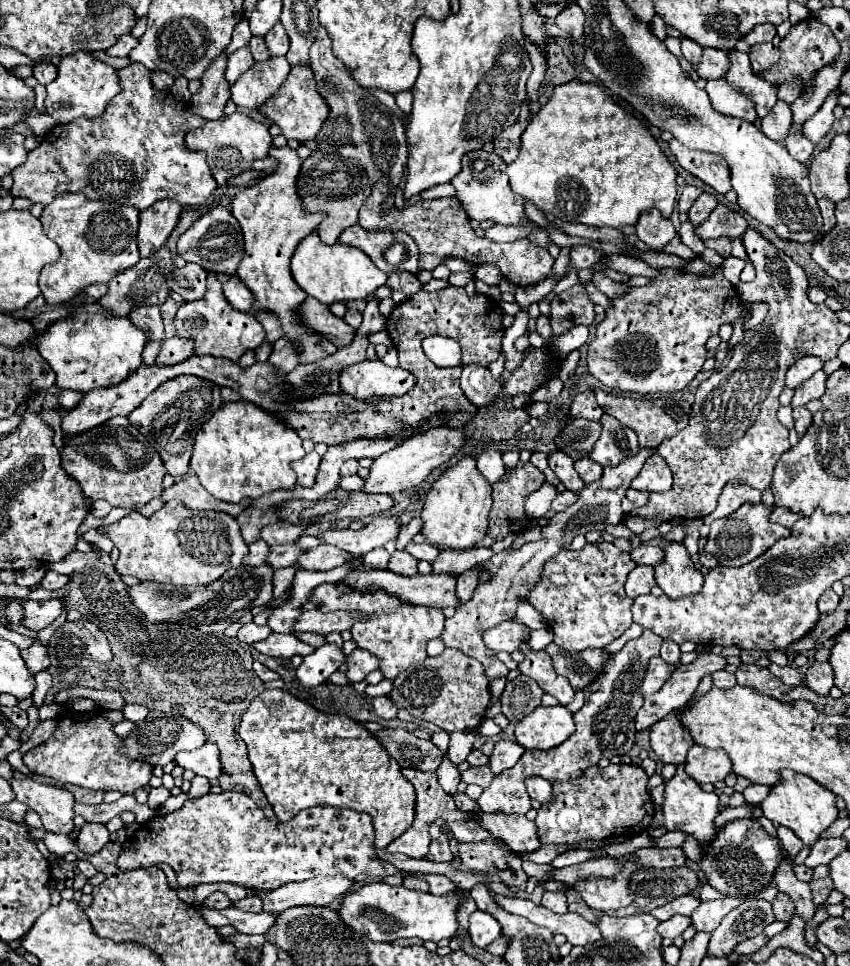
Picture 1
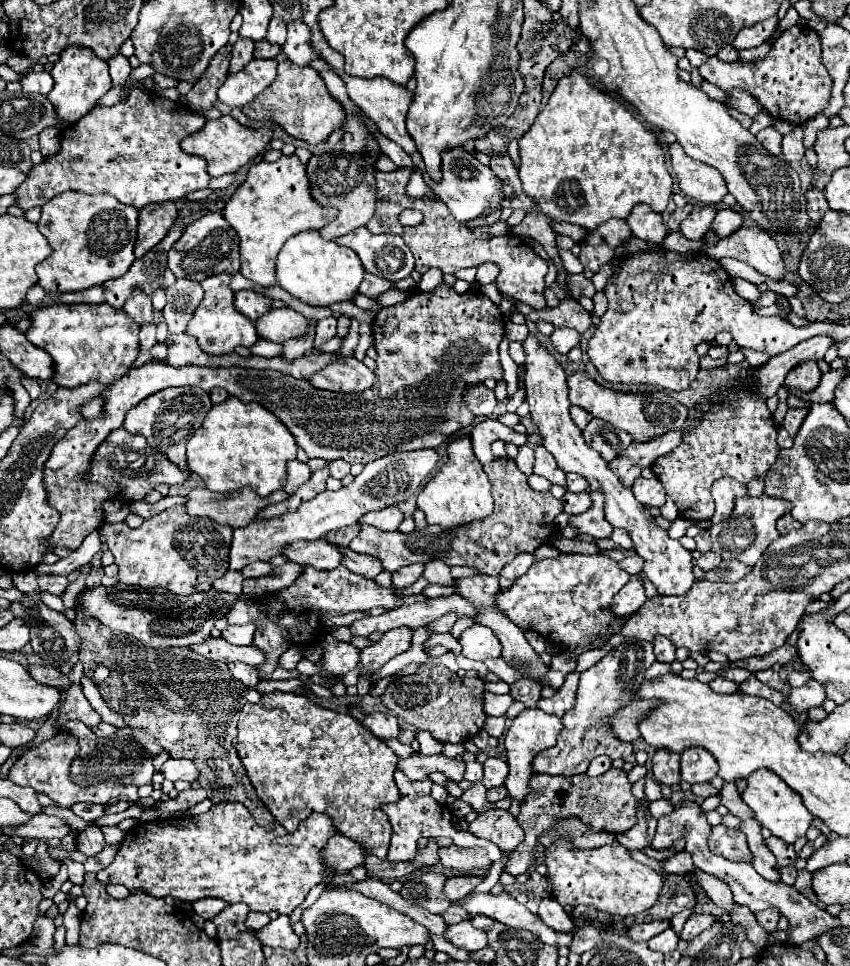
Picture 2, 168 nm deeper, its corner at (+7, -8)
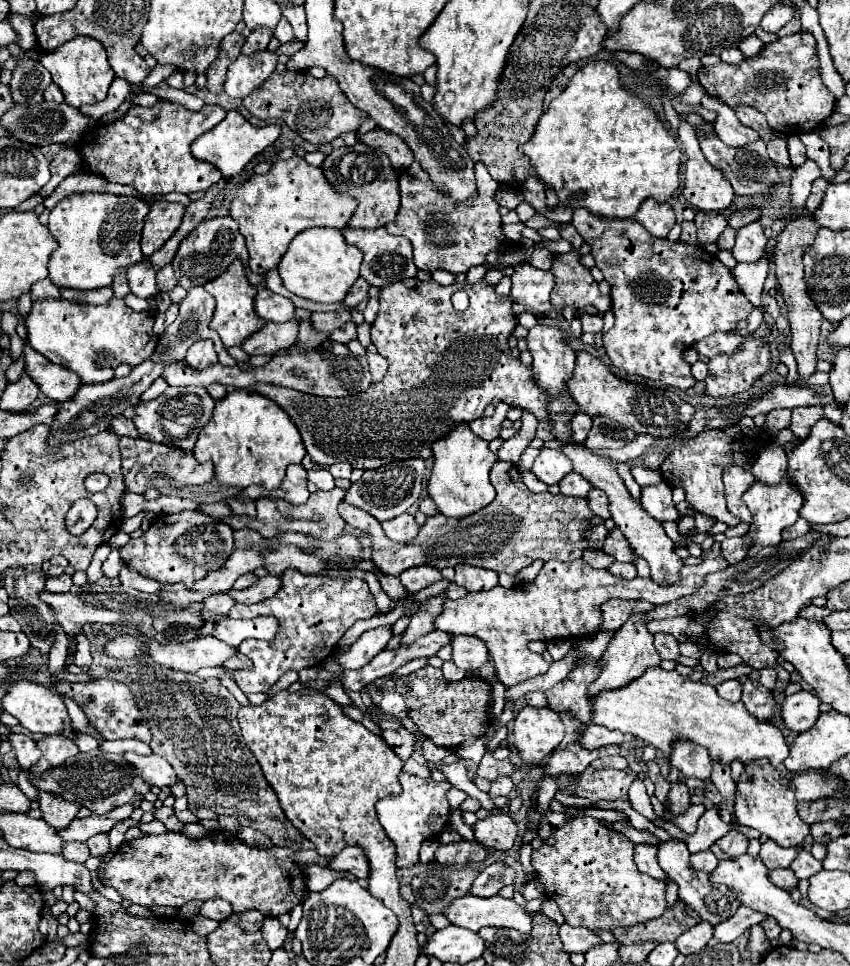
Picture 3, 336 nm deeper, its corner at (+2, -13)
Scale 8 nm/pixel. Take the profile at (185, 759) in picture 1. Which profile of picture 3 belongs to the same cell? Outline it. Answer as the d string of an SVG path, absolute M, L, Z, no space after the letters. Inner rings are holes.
M123 752L123 760L127 760L127 764L131 764L135 772L139 772L139 776L143 776L143 780L147 780L147 784L151 786L163 788L179 780L175 770L167 760L163 760L163 756L157 754L141 756L135 752Z

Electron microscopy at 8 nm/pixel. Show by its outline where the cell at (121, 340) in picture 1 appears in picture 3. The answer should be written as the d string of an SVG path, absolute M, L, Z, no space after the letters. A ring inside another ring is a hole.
M123 268L115 272L111 290L115 292L115 300L111 300L111 304L101 306L75 304L69 300L55 300L55 298L35 300L31 312L25 318L31 348L41 352L53 364L65 366L75 374L79 374L83 384L111 380L119 364L137 366L145 362L159 344L159 336L153 332L155 312L153 310L133 312L125 304L123 298L131 290Z

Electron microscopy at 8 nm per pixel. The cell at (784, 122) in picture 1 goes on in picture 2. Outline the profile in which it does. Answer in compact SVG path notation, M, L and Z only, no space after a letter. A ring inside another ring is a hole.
M766 127L756 133L756 139L762 143L764 149L768 149L772 155L780 155L780 143L782 143L782 133L778 133L774 127Z

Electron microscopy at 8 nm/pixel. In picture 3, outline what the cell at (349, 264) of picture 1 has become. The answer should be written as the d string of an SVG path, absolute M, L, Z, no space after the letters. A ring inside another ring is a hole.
M309 228L309 230L299 232L291 240L277 270L281 274L283 286L289 292L293 292L301 298L331 304L331 302L341 302L345 298L347 290L359 278L361 258L363 258L363 254L359 252L359 248L347 244L341 230Z

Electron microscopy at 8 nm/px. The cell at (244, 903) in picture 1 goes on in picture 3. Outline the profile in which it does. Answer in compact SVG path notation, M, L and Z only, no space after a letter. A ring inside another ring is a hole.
M265 918L263 922L263 938L269 944L271 950L277 950L283 946L283 940L287 938L287 928L279 924L277 918Z

